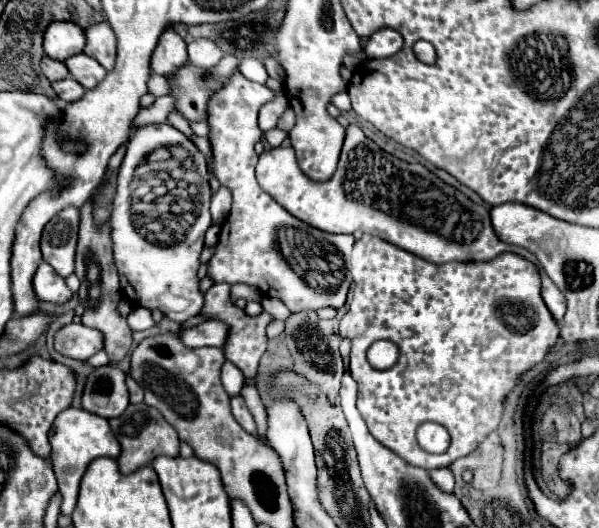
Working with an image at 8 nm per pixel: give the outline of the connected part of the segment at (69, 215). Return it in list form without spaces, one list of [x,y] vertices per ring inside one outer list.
[[[66,208],[58,212],[42,232],[42,258],[56,270],[58,276],[68,278],[74,272],[74,252],[78,240],[78,210]]]

